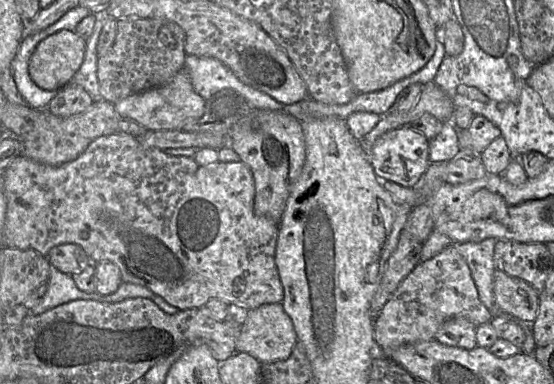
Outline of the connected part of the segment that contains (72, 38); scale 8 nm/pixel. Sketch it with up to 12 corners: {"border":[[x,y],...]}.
{"border":[[49,35],[30,58],[30,78],[61,89],[79,70],[87,41]]}

